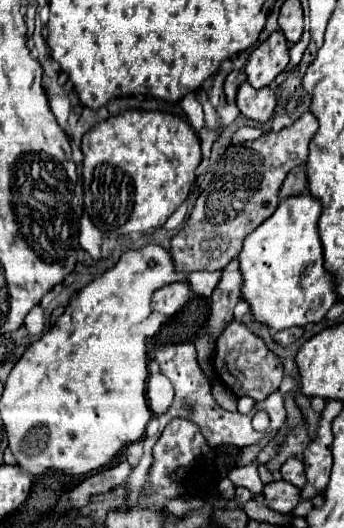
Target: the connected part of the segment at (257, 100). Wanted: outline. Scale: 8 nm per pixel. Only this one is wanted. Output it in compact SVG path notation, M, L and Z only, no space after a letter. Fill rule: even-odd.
M248 81L240 85L238 95L236 95L236 105L240 109L240 113L246 119L252 121L260 121L266 123L276 107L276 95L272 93L270 87L262 87L262 89L254 89Z

